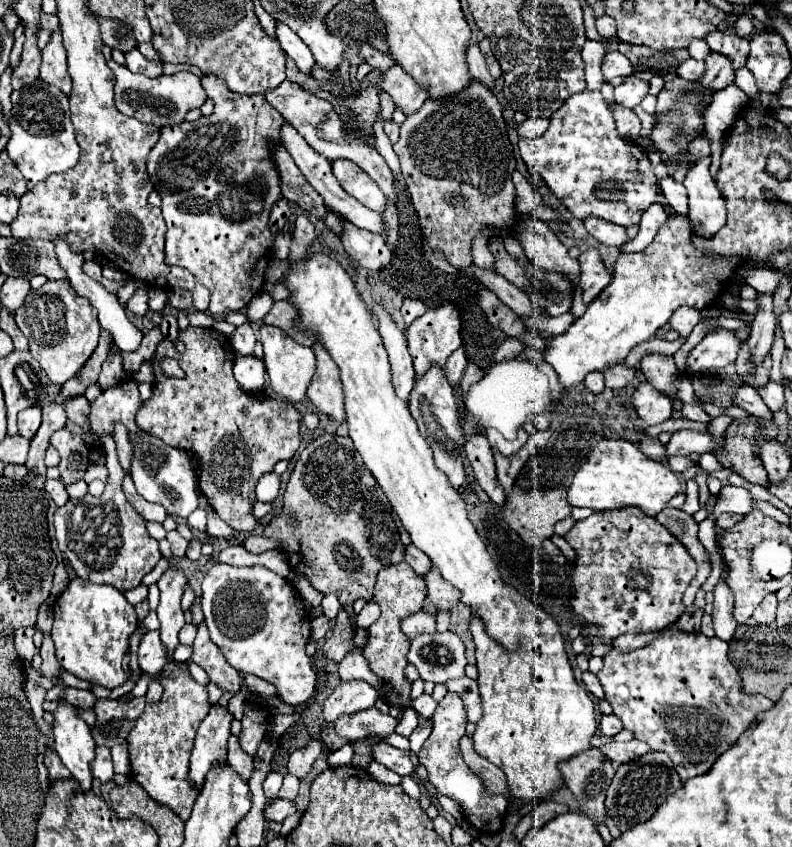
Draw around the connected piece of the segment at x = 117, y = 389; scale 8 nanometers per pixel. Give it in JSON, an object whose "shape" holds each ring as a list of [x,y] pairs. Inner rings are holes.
{"shape":[[[126,380],[106,392],[102,392],[90,404],[90,432],[98,440],[98,434],[110,434],[114,422],[126,424],[130,432],[138,432],[140,428],[134,422],[136,410],[142,400],[138,396],[138,384],[134,380]]]}

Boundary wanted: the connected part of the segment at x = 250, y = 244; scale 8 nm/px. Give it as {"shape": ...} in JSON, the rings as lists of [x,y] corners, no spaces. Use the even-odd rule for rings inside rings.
{"shape":[[[204,74],[202,86],[214,102],[214,112],[196,122],[164,126],[160,140],[148,154],[146,174],[162,198],[162,216],[168,226],[166,262],[190,270],[210,290],[208,310],[216,316],[244,310],[264,284],[264,270],[270,258],[268,252],[274,246],[268,216],[272,206],[282,198],[280,172],[272,162],[272,144],[282,142],[280,128],[286,120],[264,96],[236,94],[228,90],[222,78]]]}

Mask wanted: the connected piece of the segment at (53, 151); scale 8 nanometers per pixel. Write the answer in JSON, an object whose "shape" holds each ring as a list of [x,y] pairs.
{"shape":[[[40,78],[20,90],[12,92],[12,138],[8,142],[8,154],[26,178],[28,190],[54,172],[66,172],[80,158],[80,146],[74,136],[74,126],[70,122],[68,96]]]}

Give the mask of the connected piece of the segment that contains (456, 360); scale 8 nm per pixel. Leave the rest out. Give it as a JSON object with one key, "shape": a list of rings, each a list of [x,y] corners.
{"shape":[[[454,350],[454,354],[448,358],[445,365],[445,375],[452,386],[459,385],[466,368],[466,356],[464,350]]]}

